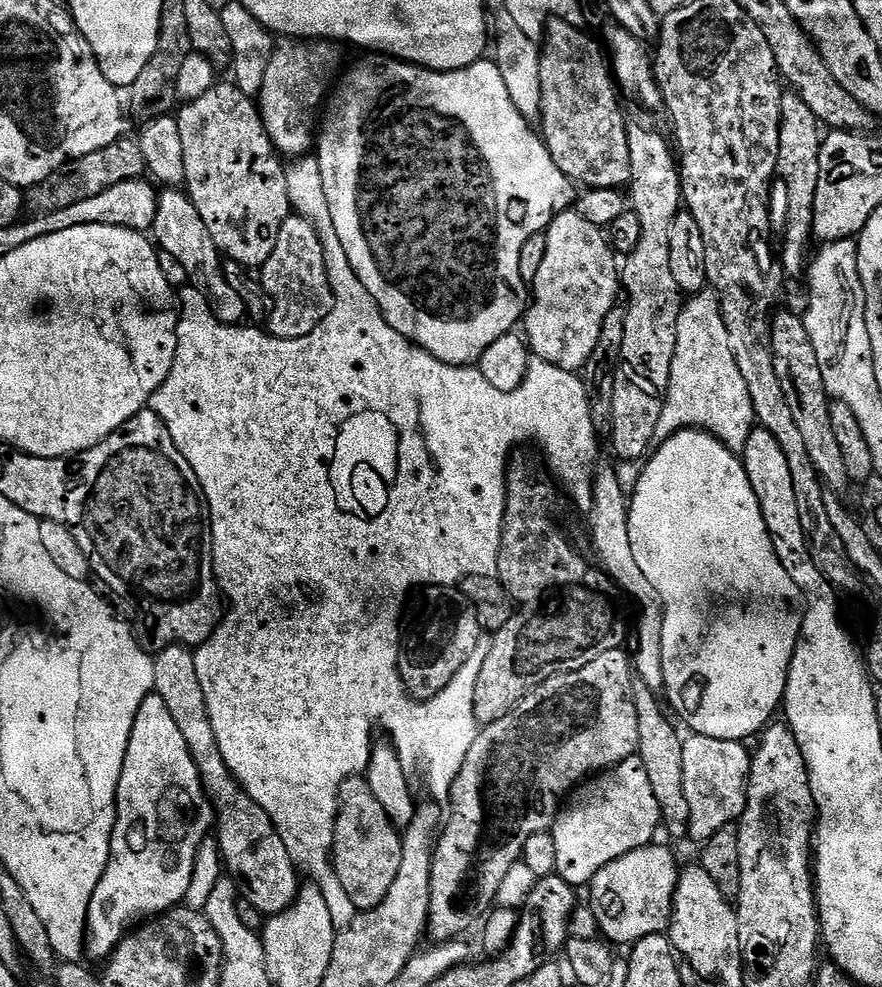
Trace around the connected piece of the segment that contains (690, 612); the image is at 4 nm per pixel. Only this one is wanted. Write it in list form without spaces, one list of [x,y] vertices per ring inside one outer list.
[[[676,430],[660,449],[647,457],[643,465],[644,473],[636,484],[636,493],[630,496],[628,525],[630,526],[630,547],[634,550],[634,558],[638,562],[642,574],[650,578],[654,590],[658,590],[660,600],[664,604],[664,625],[662,626],[662,678],[663,691],[668,692],[668,700],[672,708],[689,724],[691,731],[706,738],[722,738],[723,740],[747,741],[747,736],[755,737],[768,727],[772,716],[777,715],[784,699],[784,687],[788,681],[788,671],[796,643],[800,637],[799,611],[788,605],[788,596],[794,598],[801,595],[798,586],[786,574],[786,566],[778,558],[774,550],[774,542],[770,542],[770,534],[766,530],[766,522],[762,518],[762,510],[754,490],[750,486],[750,478],[744,469],[743,459],[731,452],[720,440],[715,440],[708,432],[699,430]]]

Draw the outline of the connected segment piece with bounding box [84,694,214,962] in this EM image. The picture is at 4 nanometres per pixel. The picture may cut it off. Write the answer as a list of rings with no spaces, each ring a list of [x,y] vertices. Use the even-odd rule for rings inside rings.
[[[155,694],[147,696],[142,706],[138,706],[122,774],[118,778],[116,824],[112,827],[110,858],[102,882],[98,882],[94,898],[90,898],[88,925],[84,931],[84,952],[89,961],[107,961],[121,940],[137,926],[184,904],[184,895],[186,890],[190,890],[190,878],[194,874],[196,855],[213,828],[212,803],[204,793],[198,766],[194,766],[186,738],[182,738],[174,717],[170,710],[166,710],[166,702]]]

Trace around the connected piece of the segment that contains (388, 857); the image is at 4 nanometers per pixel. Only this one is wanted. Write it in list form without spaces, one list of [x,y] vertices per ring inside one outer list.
[[[351,776],[340,788],[340,806],[334,826],[332,868],[346,890],[346,898],[354,902],[357,912],[376,908],[394,886],[398,865],[402,863],[402,838],[386,818],[386,810],[370,790],[367,779]]]

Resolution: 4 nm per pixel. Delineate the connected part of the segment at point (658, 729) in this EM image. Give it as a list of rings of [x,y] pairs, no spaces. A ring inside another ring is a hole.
[[[639,682],[633,683],[632,686],[632,701],[636,707],[638,714],[638,738],[640,739],[640,747],[638,755],[646,766],[647,777],[650,778],[651,789],[654,790],[654,795],[658,800],[658,810],[661,811],[662,828],[665,832],[668,831],[674,839],[685,839],[688,836],[688,822],[690,818],[690,805],[686,802],[686,790],[682,790],[682,746],[684,741],[681,733],[676,733],[676,728],[670,721],[664,717],[660,710],[657,693],[648,689],[645,684]]]

